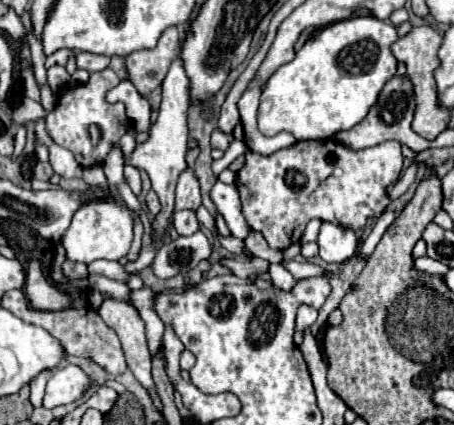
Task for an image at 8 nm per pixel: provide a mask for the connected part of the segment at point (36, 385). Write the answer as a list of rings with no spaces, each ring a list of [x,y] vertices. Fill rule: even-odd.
[[[43,371],[43,373],[39,373],[39,375],[31,381],[31,403],[33,403],[35,407],[41,407],[41,401],[43,401],[43,387],[45,387],[47,379],[51,377],[51,373],[53,373],[53,371]]]

